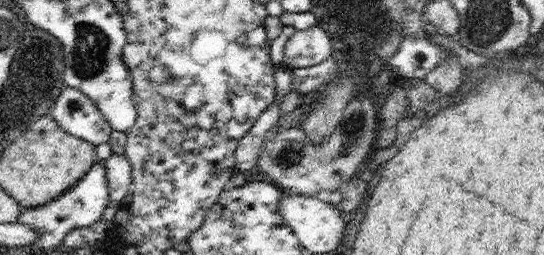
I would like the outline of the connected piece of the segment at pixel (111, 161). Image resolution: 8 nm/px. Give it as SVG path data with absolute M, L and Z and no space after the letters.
M112 153L104 164L111 205L118 204L133 186L131 162L124 155Z

